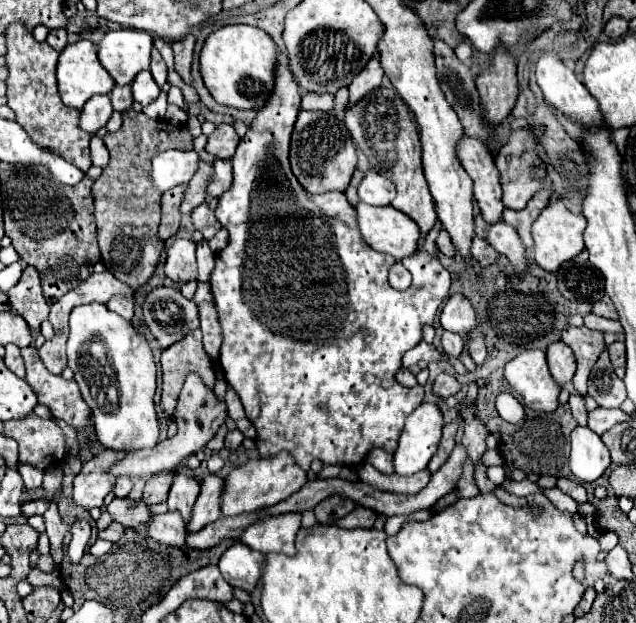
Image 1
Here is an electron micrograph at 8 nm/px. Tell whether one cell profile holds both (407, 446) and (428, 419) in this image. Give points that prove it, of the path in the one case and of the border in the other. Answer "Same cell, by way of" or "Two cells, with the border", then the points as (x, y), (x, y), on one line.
Same cell, by way of (418, 434)

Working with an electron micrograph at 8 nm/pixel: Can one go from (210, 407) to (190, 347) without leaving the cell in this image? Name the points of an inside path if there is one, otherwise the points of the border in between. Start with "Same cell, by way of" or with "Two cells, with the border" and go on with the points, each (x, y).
Two cells, with the border (173, 419), (175, 408), (177, 407), (187, 376), (191, 374), (199, 375), (200, 379), (206, 384), (206, 387), (214, 390)

